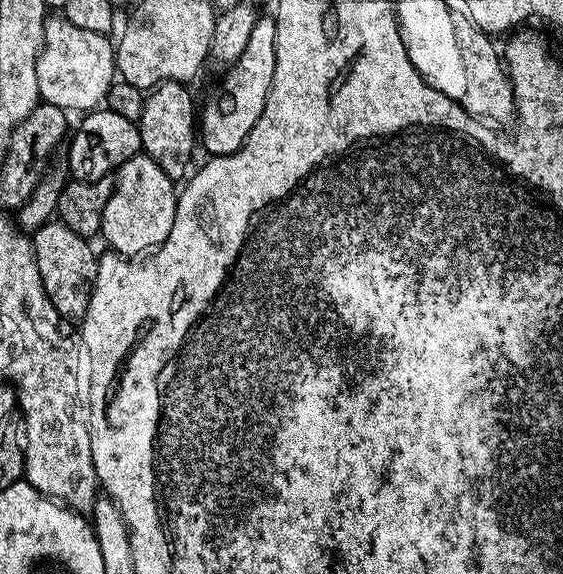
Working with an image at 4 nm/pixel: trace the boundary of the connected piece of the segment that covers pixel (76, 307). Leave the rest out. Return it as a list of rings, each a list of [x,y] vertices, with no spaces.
[[[52,220],[46,222],[41,229],[34,231],[33,245],[37,272],[41,272],[41,284],[53,304],[57,308],[60,319],[75,318],[81,320],[87,315],[87,299],[95,286],[95,277],[99,267],[97,250],[91,247],[88,239],[73,232],[65,223]]]

